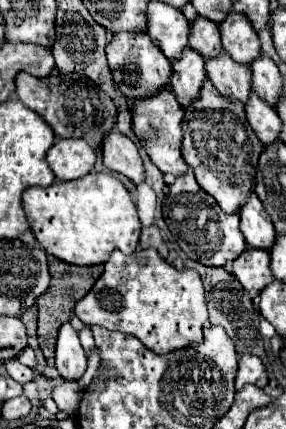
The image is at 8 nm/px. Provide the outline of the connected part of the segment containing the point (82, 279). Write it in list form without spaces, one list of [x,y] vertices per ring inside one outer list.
[[[48,256],[48,266],[50,266],[50,276],[52,276],[52,282],[48,286],[48,290],[36,298],[36,306],[38,306],[38,344],[40,344],[40,350],[44,352],[46,356],[46,362],[48,366],[54,364],[54,346],[56,346],[56,334],[58,334],[58,328],[70,320],[70,316],[74,314],[74,304],[84,298],[88,294],[88,290],[94,286],[96,278],[102,274],[104,266],[74,266],[74,264],[68,264],[68,262],[62,262],[54,256]]]

